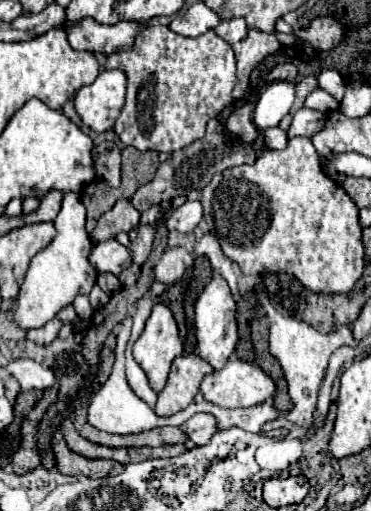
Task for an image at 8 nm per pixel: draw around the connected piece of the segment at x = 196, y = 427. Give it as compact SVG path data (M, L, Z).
M198 413L182 425L184 433L194 445L210 443L210 437L216 433L216 419L208 413Z

